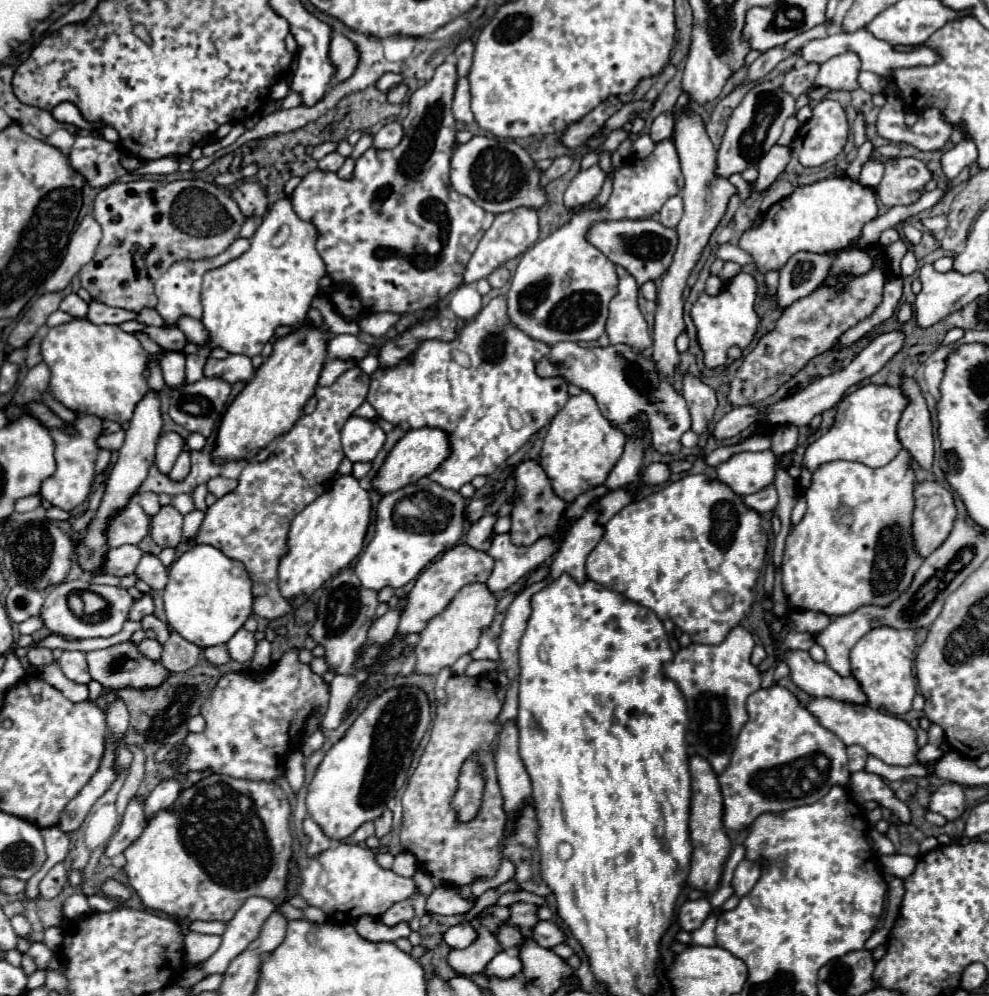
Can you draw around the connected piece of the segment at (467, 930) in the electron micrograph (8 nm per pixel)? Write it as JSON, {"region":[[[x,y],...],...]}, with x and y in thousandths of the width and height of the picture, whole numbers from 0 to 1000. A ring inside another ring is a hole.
{"region":[[[467,926],[467,928],[463,928],[463,930],[457,930],[457,932],[449,938],[449,946],[451,946],[455,952],[471,952],[471,950],[475,950],[481,942],[483,942],[483,936],[481,936],[473,926]]]}

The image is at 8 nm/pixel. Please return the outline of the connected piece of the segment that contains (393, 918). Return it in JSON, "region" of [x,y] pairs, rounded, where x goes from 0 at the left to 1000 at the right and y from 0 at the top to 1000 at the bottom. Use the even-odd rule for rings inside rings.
{"region":[[[411,902],[406,906],[400,906],[398,910],[394,910],[386,920],[384,924],[390,928],[390,930],[400,930],[404,926],[415,926],[419,922],[419,910],[417,910],[417,904]]]}

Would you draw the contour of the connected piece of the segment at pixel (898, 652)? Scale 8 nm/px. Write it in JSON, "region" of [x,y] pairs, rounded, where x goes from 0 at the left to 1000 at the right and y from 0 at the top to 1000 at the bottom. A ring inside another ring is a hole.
{"region":[[[884,631],[861,651],[861,677],[876,695],[882,711],[896,711],[902,717],[914,717],[922,711],[922,703],[926,699],[926,683],[920,675],[926,659],[924,655],[924,635],[904,631]]]}

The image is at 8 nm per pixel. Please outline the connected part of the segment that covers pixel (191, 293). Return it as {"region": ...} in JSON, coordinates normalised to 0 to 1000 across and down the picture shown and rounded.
{"region":[[[241,239],[229,253],[212,259],[212,261],[200,261],[200,263],[192,263],[192,261],[186,261],[186,263],[180,263],[180,265],[174,265],[160,281],[158,281],[158,287],[156,287],[156,293],[160,297],[160,315],[168,321],[170,327],[176,327],[178,321],[188,315],[188,317],[194,317],[194,319],[202,319],[204,317],[204,305],[202,305],[202,287],[204,287],[204,279],[210,271],[218,271],[222,267],[226,267],[229,263],[241,259],[245,253],[249,253],[249,249],[253,247],[253,241],[245,241]]]}

